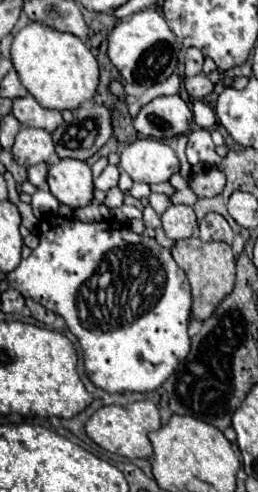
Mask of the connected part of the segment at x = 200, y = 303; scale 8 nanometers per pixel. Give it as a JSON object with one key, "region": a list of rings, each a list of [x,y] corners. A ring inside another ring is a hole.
{"region":[[[188,237],[184,241],[176,241],[176,247],[172,249],[172,257],[178,263],[178,267],[186,273],[192,285],[192,315],[198,321],[208,319],[214,307],[234,287],[234,253],[230,245],[224,245],[222,241],[202,243],[198,237]]]}

